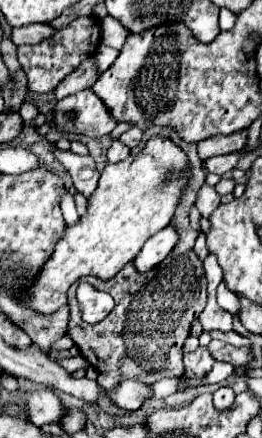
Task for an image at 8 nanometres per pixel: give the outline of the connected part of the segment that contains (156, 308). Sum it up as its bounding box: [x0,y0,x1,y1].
[68,126,206,389]

